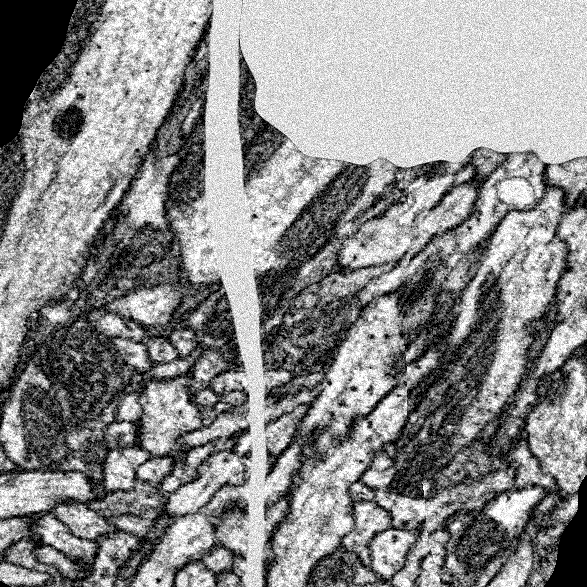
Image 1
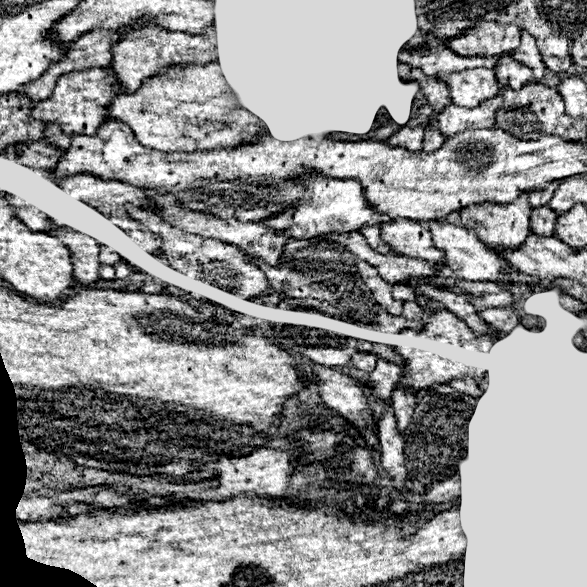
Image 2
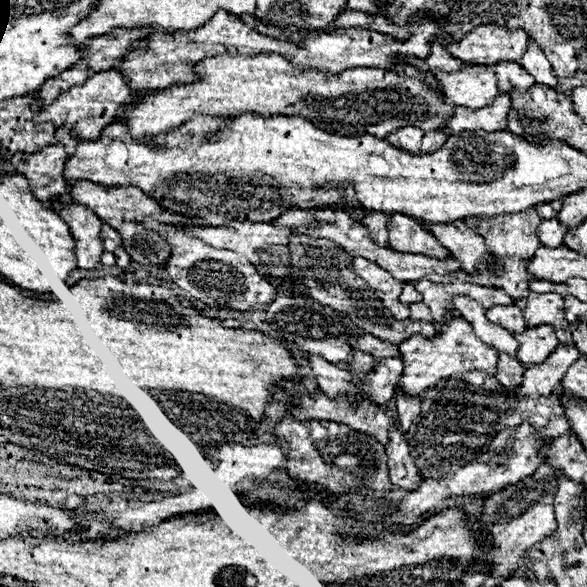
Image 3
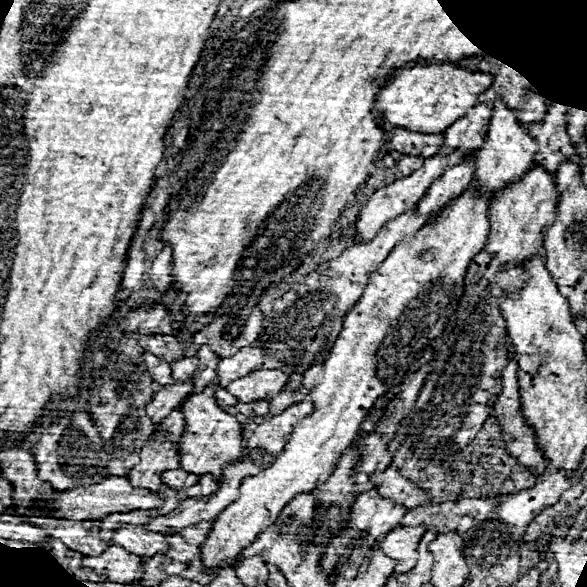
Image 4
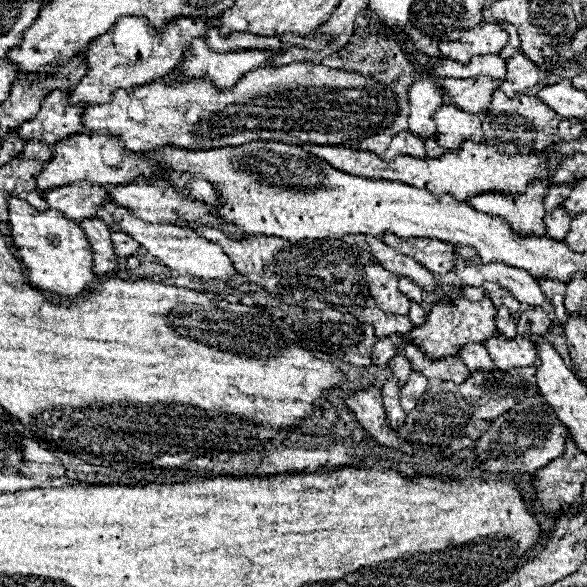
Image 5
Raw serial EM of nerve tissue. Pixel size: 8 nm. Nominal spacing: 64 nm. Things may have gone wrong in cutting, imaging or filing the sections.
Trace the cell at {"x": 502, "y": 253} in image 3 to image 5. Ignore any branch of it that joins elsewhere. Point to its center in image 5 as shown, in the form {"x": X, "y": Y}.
{"x": 525, "y": 212}

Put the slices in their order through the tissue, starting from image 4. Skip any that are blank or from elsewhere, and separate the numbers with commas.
4, 5, 1, 2, 3

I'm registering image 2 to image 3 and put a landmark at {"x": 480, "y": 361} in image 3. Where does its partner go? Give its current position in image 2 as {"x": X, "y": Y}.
{"x": 471, "y": 377}

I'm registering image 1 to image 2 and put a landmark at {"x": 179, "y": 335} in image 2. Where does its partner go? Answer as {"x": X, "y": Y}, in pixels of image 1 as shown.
{"x": 340, "y": 184}

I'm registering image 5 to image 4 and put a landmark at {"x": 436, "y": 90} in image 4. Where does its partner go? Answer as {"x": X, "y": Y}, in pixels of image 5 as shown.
{"x": 49, "y": 250}

